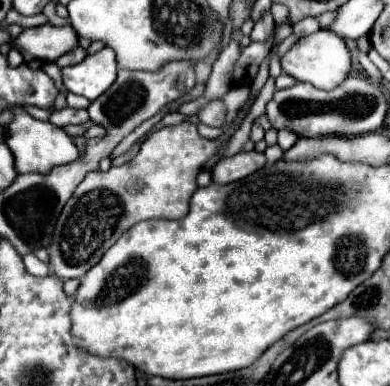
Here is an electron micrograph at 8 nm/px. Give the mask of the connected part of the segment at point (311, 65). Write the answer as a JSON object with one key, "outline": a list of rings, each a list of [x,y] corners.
{"outline":[[[319,29],[317,33],[305,35],[301,37],[283,57],[281,57],[281,67],[283,73],[295,77],[297,81],[305,81],[315,85],[317,89],[323,91],[331,91],[333,87],[337,87],[345,75],[351,71],[351,55],[349,49],[345,47],[343,39],[327,29]]]}

